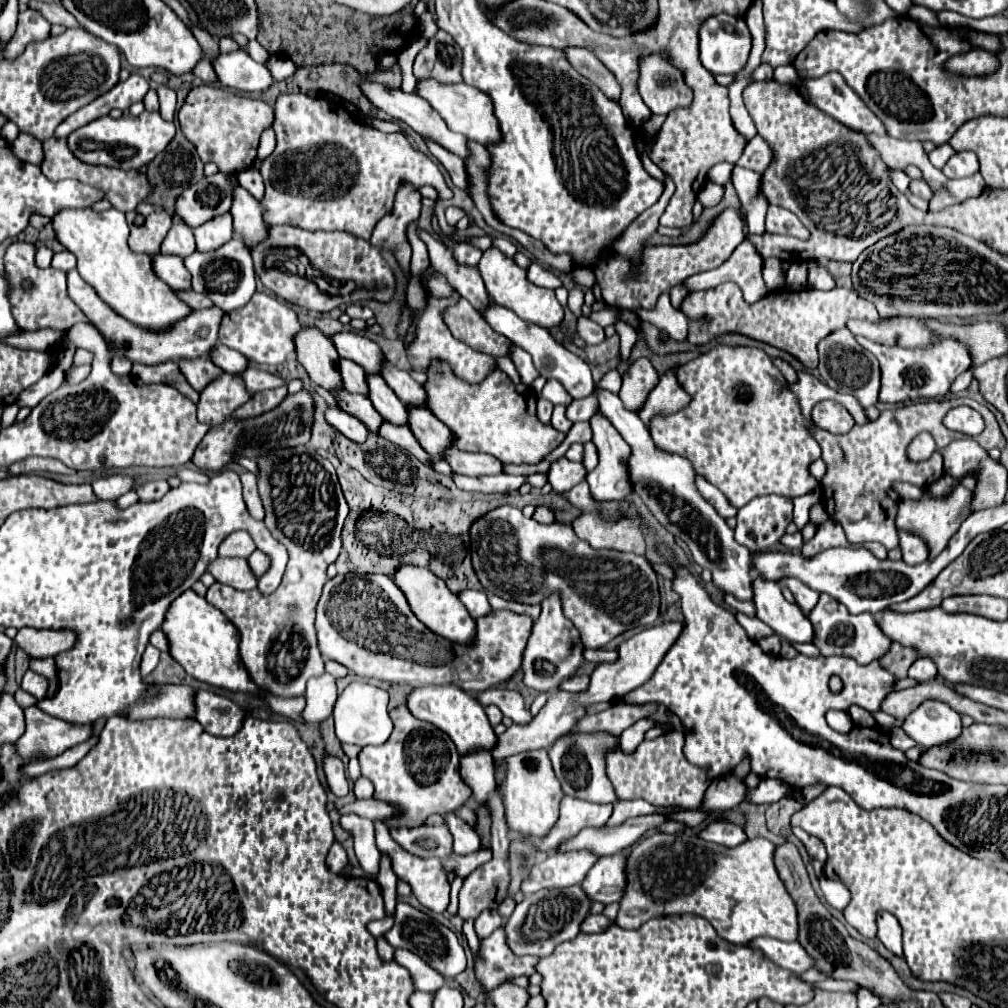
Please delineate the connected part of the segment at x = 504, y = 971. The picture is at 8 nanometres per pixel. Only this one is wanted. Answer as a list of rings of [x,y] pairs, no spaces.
[[[499,928],[495,934],[481,940],[481,950],[475,956],[475,970],[483,990],[493,990],[513,978],[530,977],[535,973],[535,962],[535,956],[515,956],[507,946],[504,928]]]

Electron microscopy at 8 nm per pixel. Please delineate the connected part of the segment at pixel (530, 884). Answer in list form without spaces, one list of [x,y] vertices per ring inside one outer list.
[[[585,850],[567,854],[551,852],[545,860],[539,860],[533,866],[529,878],[521,884],[521,892],[529,896],[539,890],[555,890],[581,884],[595,860],[595,854],[587,854]]]

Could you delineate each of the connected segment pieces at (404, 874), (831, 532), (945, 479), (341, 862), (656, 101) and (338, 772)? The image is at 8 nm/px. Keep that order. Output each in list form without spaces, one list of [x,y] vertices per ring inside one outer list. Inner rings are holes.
[[[375,822],[375,844],[381,854],[387,854],[391,858],[393,872],[399,876],[399,880],[403,880],[411,886],[411,890],[413,890],[415,898],[421,902],[421,906],[425,906],[437,914],[443,914],[449,904],[449,880],[447,880],[441,860],[439,858],[415,858],[415,856],[407,854],[405,850],[399,850],[399,846],[395,846],[395,842],[391,842],[389,826],[385,822]]]
[[[825,520],[823,524],[819,524],[817,534],[811,540],[803,542],[801,550],[803,550],[803,556],[811,558],[811,556],[815,556],[815,554],[819,554],[819,552],[823,552],[827,548],[837,548],[837,546],[849,548],[851,544],[847,542],[847,538],[845,538],[843,528],[839,526],[839,522]]]
[[[943,474],[939,480],[935,480],[927,490],[931,492],[931,494],[935,494],[935,496],[943,496],[943,494],[949,494],[949,490],[951,490],[951,486],[955,486],[955,484],[959,484],[953,476],[949,476],[949,474]]]
[[[335,840],[331,846],[331,850],[329,850],[329,856],[327,856],[327,868],[333,874],[343,874],[347,866],[349,866],[347,853],[343,850],[342,844]]]
[[[663,54],[643,56],[643,62],[639,62],[637,88],[651,114],[667,114],[673,108],[689,106],[693,98],[691,88],[685,86],[683,72],[669,64]],[[651,58],[661,58],[661,80],[647,80],[651,78]]]
[[[326,754],[323,760],[323,769],[331,792],[339,798],[349,793],[349,783],[345,775],[342,761],[330,754]]]

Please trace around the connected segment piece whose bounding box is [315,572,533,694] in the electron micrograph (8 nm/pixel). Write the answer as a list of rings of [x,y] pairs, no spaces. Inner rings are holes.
[[[355,572],[347,574],[347,578],[335,576],[327,580],[317,604],[315,632],[321,656],[343,664],[361,678],[401,684],[417,682],[415,686],[455,684],[469,694],[479,694],[507,682],[521,668],[533,618],[511,610],[491,610],[475,622],[475,638],[469,644],[453,644],[415,618],[403,592],[389,576]]]

